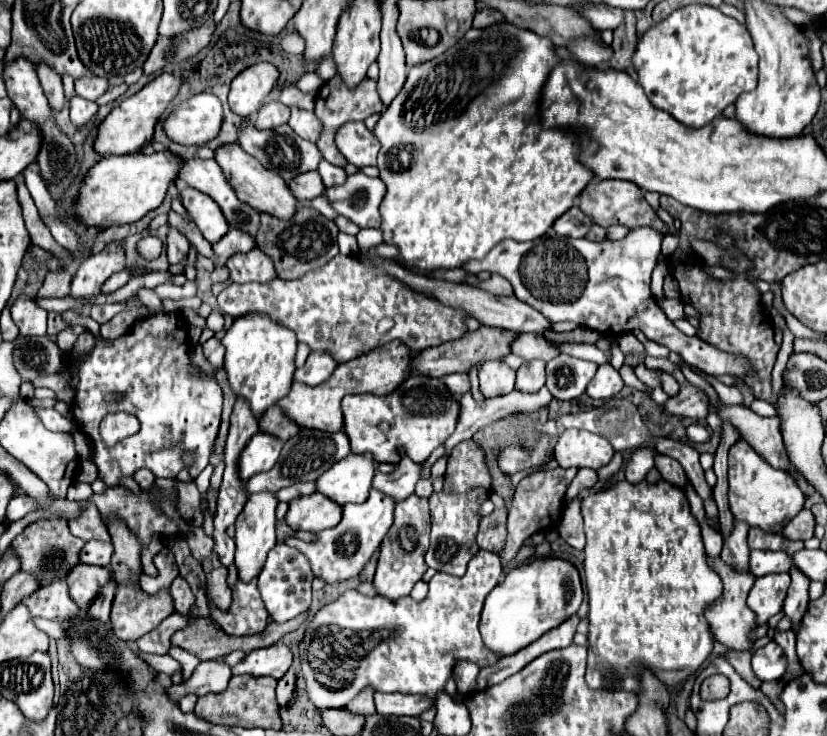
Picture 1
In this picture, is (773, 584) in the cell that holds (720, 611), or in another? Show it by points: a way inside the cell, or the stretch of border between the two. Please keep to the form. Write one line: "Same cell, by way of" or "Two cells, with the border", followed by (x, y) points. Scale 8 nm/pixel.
Two cells, with the border (757, 578), (747, 598), (748, 607), (750, 607), (750, 609), (752, 609), (752, 611), (754, 611), (754, 613), (756, 614), (757, 626)

